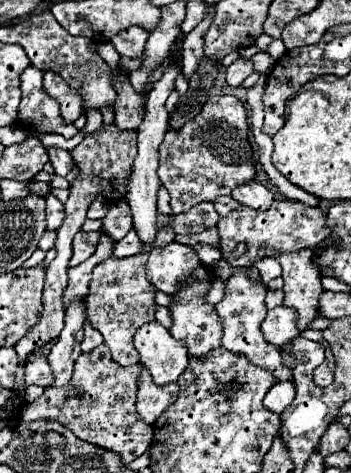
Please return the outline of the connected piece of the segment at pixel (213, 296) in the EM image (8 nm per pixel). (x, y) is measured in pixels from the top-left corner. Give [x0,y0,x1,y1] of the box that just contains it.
[205,279,225,304]

